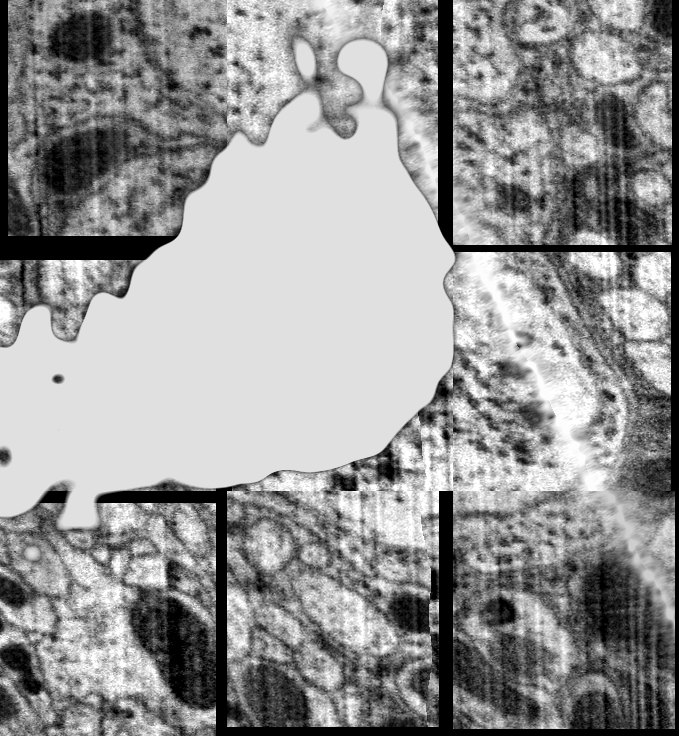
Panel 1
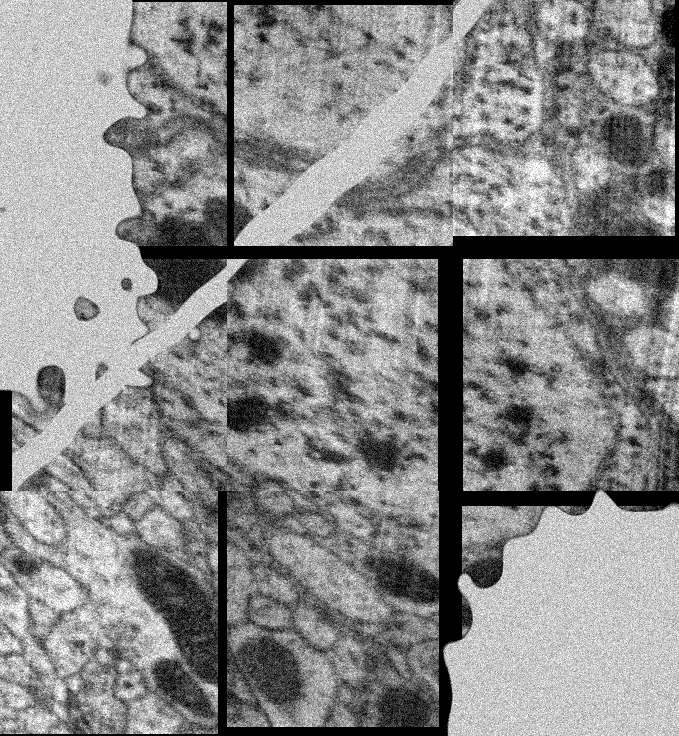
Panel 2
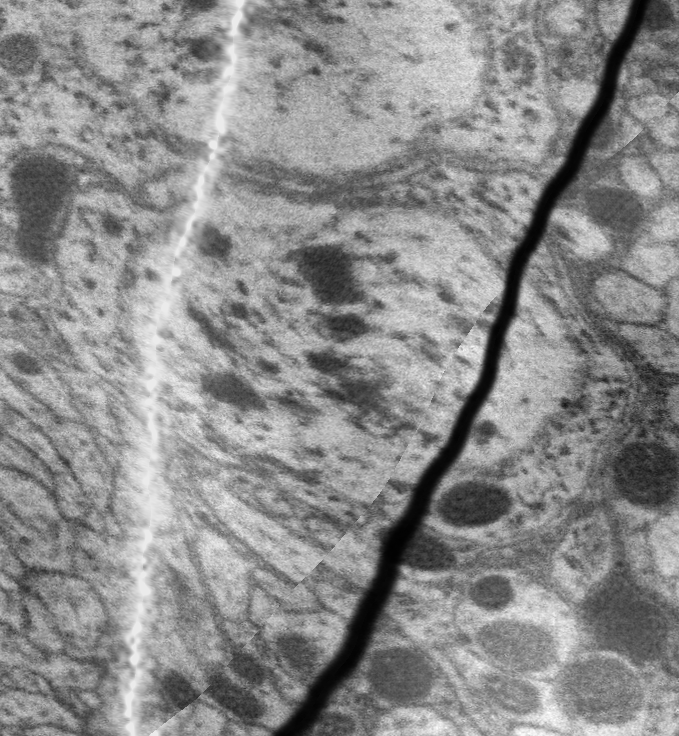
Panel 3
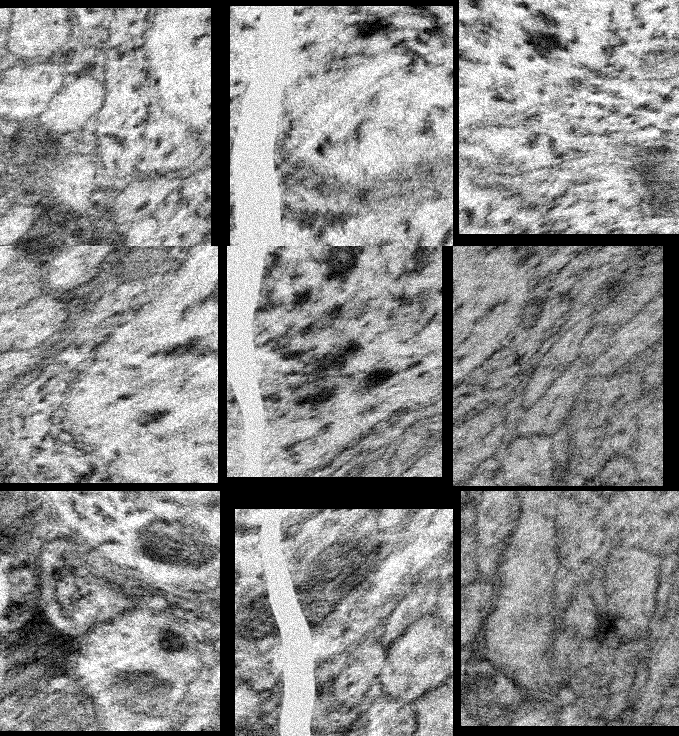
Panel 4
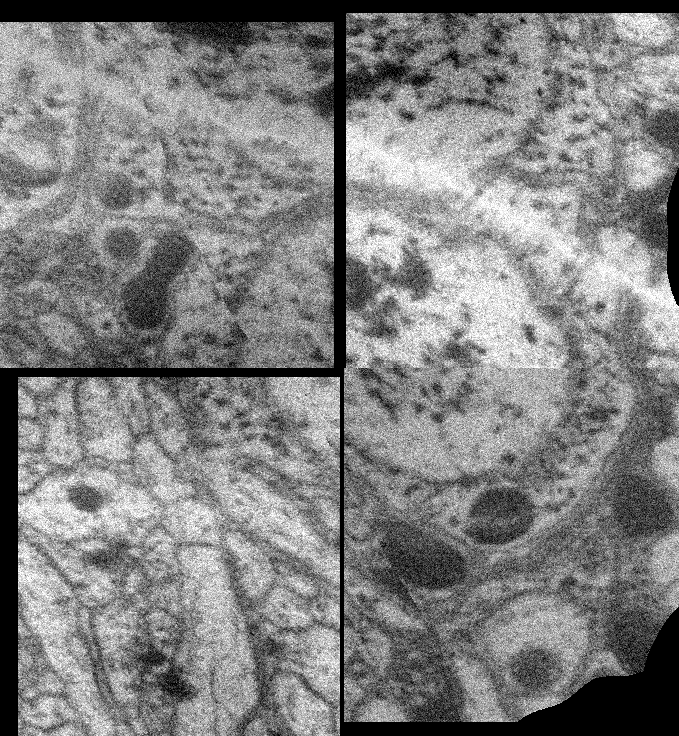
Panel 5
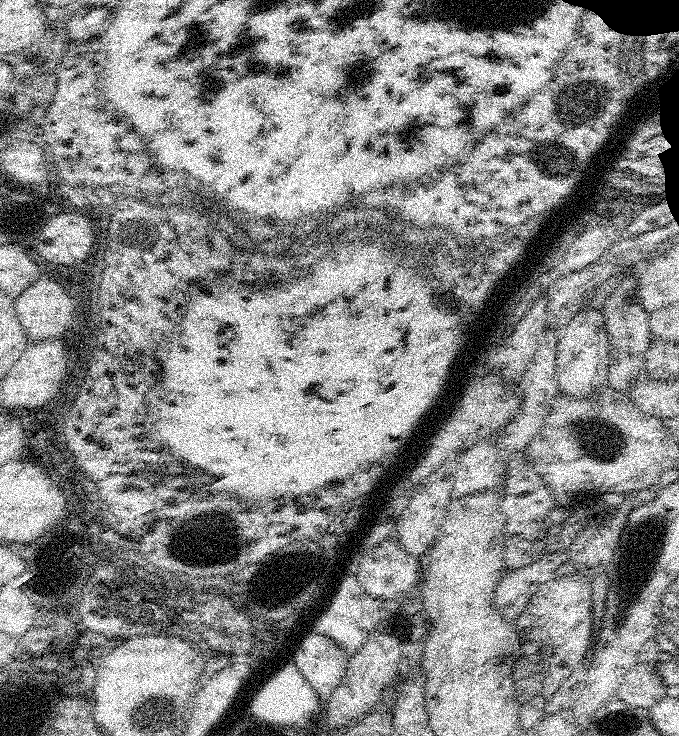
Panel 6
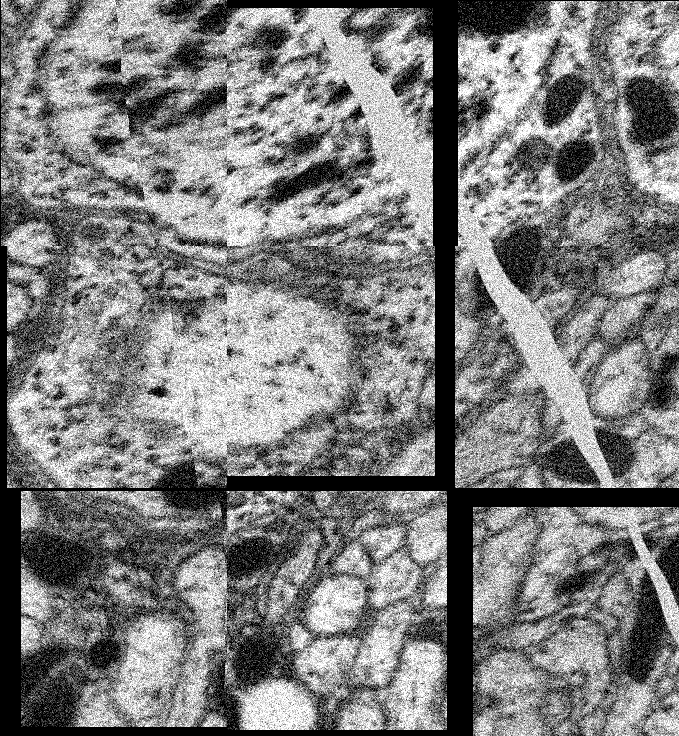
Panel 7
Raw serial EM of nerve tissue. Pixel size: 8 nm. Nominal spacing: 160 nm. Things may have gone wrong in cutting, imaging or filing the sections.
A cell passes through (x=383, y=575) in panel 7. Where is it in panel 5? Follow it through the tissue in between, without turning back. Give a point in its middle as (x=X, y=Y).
(x=287, y=610)

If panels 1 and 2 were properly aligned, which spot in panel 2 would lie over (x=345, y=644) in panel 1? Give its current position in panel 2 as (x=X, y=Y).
(x=343, y=621)

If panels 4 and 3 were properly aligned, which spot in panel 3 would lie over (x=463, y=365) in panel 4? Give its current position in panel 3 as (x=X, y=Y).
(x=198, y=387)

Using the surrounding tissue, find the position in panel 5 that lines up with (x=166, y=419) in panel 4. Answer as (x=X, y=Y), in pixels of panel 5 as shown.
(x=496, y=402)

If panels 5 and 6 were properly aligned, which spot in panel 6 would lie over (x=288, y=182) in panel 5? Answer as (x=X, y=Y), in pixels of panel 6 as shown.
(x=420, y=165)

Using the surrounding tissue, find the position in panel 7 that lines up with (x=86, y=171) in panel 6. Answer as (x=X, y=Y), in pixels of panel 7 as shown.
(x=47, y=183)

